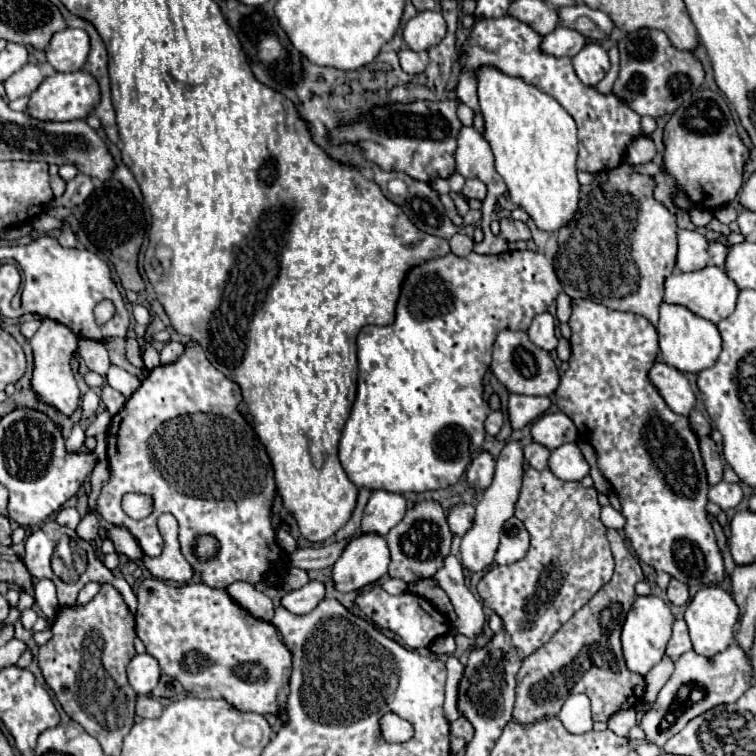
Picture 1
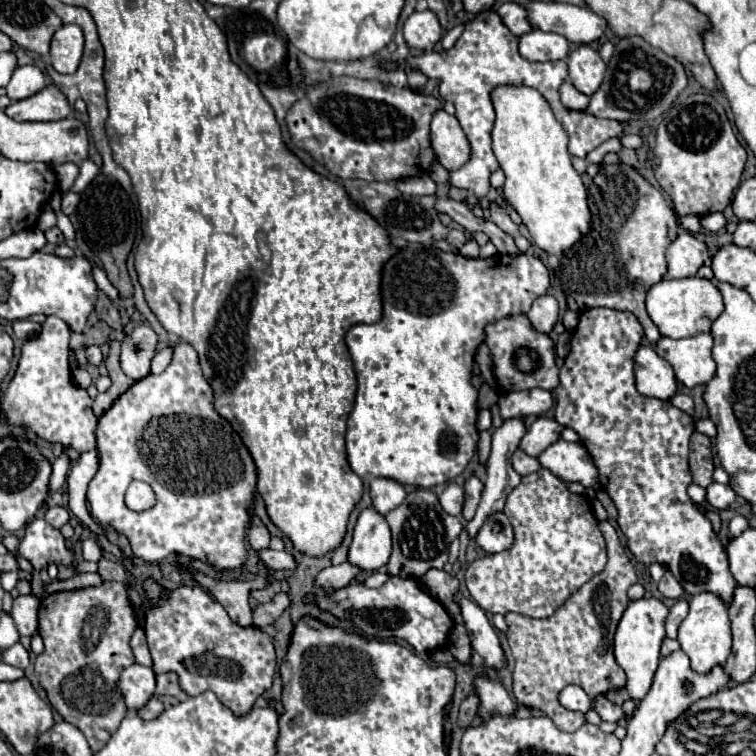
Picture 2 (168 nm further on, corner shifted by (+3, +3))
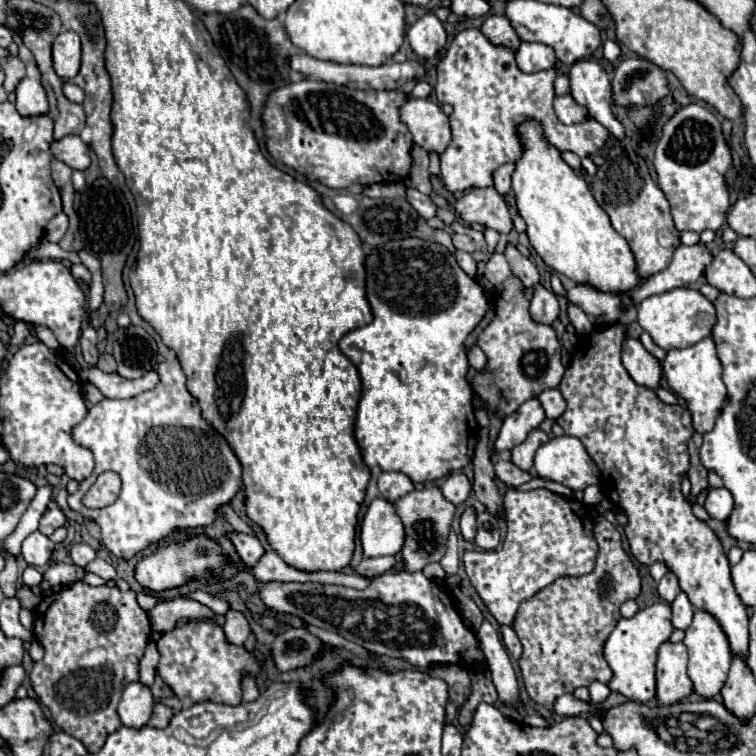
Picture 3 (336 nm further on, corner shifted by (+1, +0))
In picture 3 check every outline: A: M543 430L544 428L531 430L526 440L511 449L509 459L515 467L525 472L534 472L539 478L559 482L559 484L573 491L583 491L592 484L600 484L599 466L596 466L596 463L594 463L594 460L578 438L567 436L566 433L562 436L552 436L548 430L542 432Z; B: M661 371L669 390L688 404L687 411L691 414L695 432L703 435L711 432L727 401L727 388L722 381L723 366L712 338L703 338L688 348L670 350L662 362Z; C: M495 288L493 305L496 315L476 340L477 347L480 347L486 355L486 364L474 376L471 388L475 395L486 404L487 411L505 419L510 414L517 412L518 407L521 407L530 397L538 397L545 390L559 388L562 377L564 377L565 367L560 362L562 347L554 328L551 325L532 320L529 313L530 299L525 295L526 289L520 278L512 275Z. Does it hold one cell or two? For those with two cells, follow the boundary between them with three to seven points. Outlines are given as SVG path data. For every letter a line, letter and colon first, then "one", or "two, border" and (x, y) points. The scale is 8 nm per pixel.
A: two, border (552, 436), (535, 450), (532, 465), (534, 471)
B: one
C: one

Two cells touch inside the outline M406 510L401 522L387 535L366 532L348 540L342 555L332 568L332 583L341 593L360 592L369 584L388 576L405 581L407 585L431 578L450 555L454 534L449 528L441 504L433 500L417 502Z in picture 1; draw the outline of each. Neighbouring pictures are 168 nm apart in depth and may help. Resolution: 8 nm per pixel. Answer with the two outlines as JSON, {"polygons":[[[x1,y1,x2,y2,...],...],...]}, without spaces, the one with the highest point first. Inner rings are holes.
{"polygons":[[[423,500,414,505,406,510,401,522,385,536,390,551,387,576,403,580,407,585,431,578,442,568,445,558,451,553,454,537,439,502]],[[366,532,348,540,342,555,332,568,332,583,341,593,360,592,369,584,386,577,390,564,390,551,385,537,374,532]]]}

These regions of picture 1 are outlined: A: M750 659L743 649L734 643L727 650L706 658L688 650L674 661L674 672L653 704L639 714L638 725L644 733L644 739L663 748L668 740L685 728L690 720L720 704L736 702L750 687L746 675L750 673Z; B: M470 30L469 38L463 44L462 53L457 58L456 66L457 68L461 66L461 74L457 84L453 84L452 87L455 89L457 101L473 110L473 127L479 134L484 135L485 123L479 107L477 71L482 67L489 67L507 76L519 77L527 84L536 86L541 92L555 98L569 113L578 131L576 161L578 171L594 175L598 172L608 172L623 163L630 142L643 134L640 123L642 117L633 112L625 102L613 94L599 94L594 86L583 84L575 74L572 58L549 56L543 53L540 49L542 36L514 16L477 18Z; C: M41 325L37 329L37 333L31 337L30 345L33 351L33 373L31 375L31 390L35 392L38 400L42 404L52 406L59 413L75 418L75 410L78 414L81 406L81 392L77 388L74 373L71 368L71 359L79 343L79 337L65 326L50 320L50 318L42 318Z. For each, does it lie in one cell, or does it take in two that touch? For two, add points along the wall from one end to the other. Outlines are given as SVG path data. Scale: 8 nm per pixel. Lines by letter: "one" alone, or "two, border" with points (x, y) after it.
A: one
B: one
C: one

